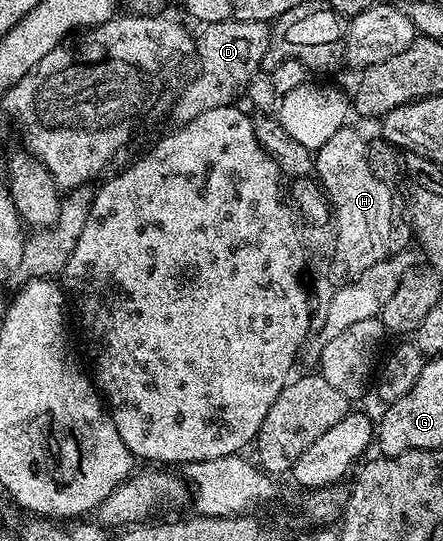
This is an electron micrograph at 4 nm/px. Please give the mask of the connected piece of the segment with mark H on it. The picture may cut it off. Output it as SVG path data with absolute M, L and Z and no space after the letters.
M347 126L336 130L324 146L316 149L313 157L316 179L333 205L338 228L333 275L343 276L341 279L346 282L364 274L368 266L387 259L391 251L390 235L394 232L394 196L366 153L367 143L367 137L362 137L353 126Z

